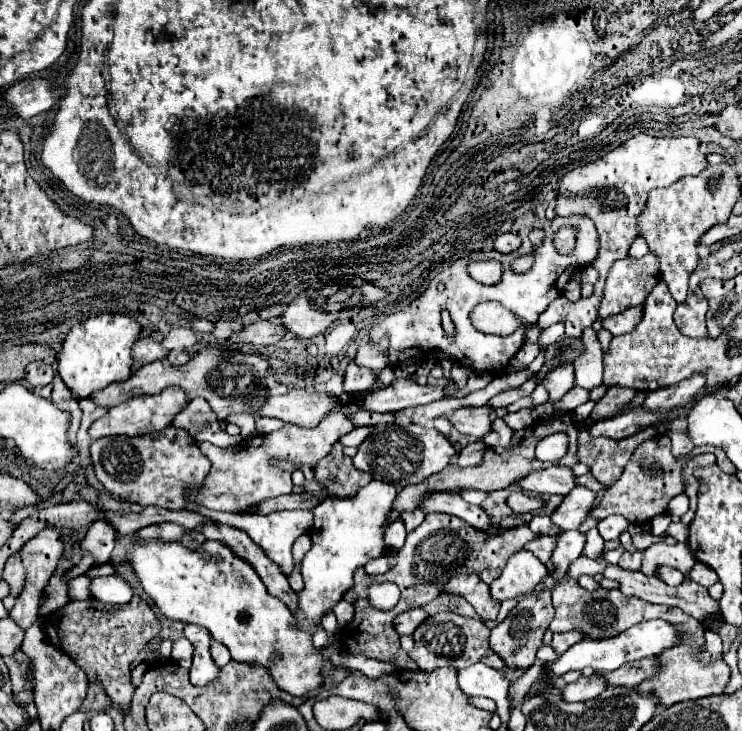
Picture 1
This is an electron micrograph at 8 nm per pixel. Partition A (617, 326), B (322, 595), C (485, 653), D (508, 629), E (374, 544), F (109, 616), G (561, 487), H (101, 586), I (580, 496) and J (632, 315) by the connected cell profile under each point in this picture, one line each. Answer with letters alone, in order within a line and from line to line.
A J
B E
C
D
F
G
H
I

